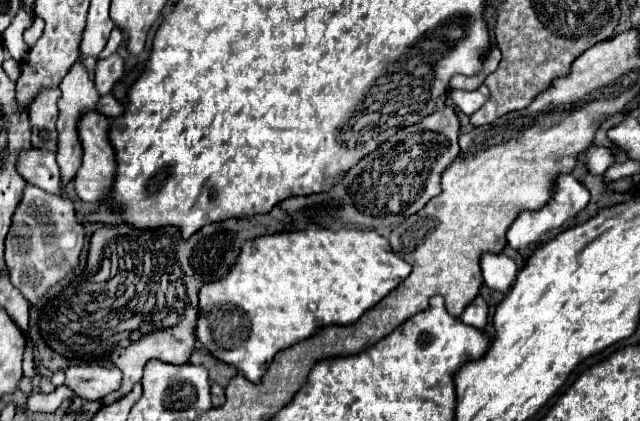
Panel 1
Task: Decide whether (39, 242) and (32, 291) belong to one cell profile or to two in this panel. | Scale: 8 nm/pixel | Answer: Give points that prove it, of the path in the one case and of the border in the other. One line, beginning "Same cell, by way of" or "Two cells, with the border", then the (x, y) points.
Same cell, by way of (31, 270)

